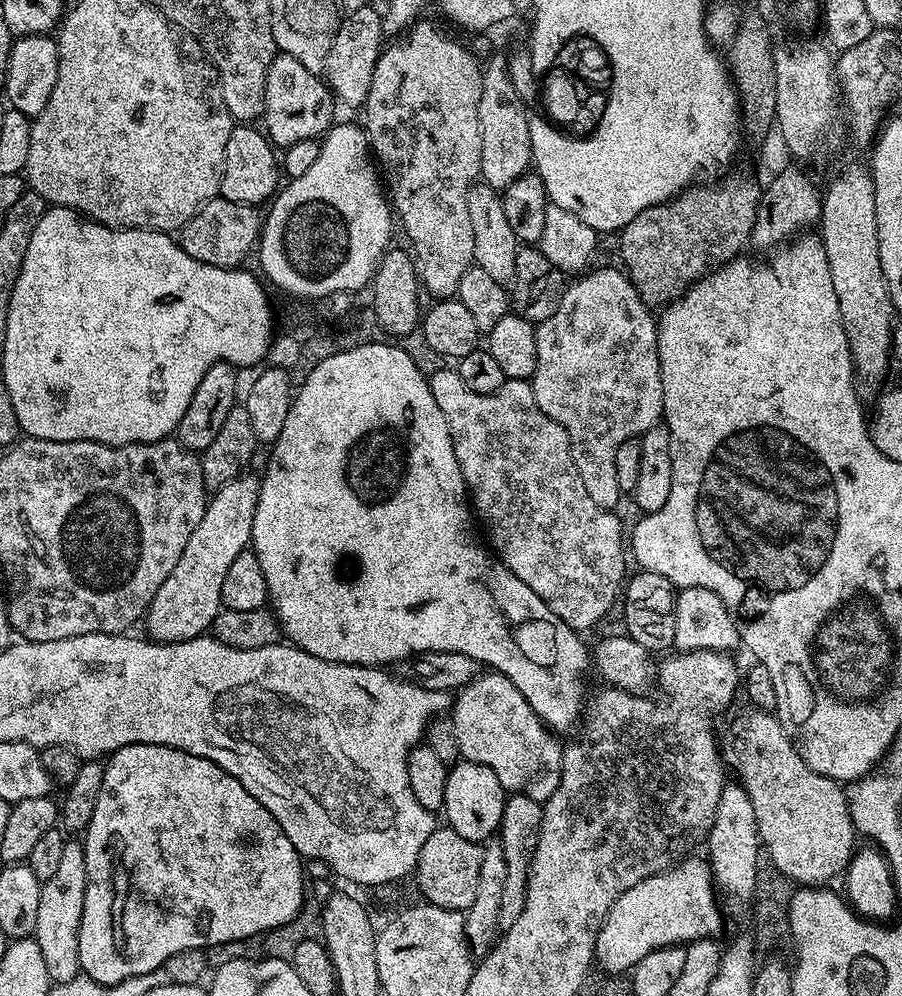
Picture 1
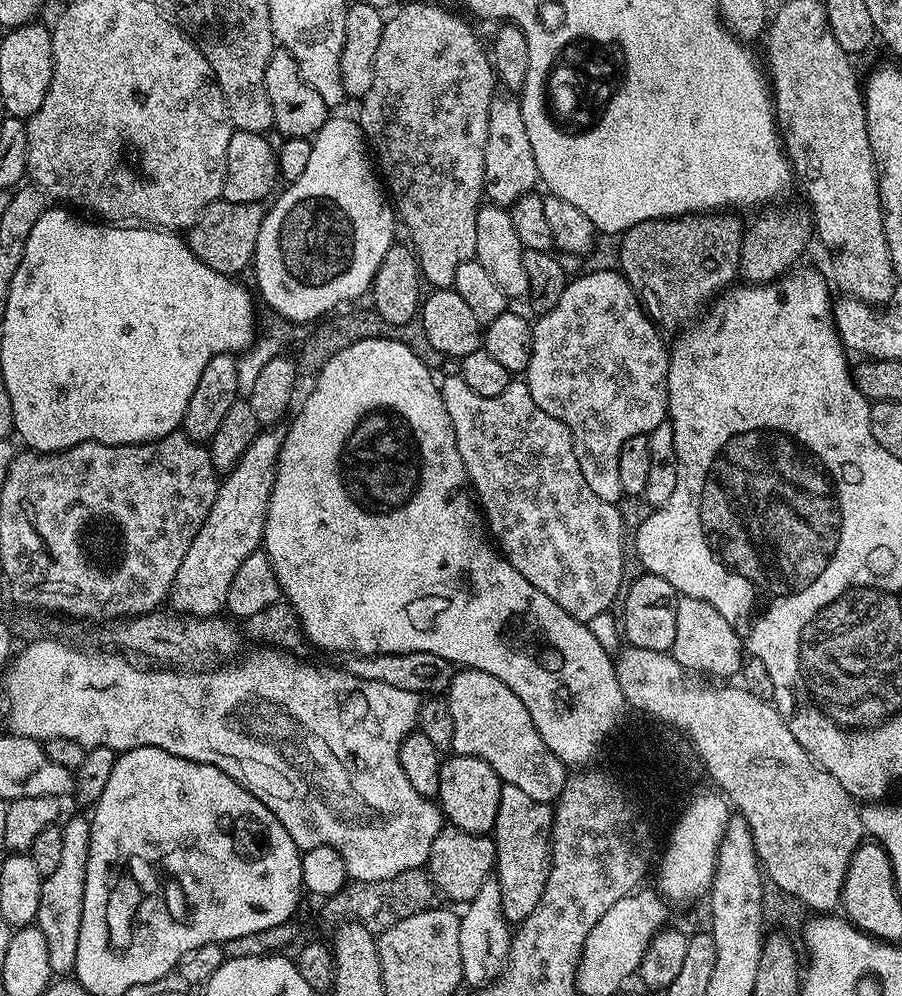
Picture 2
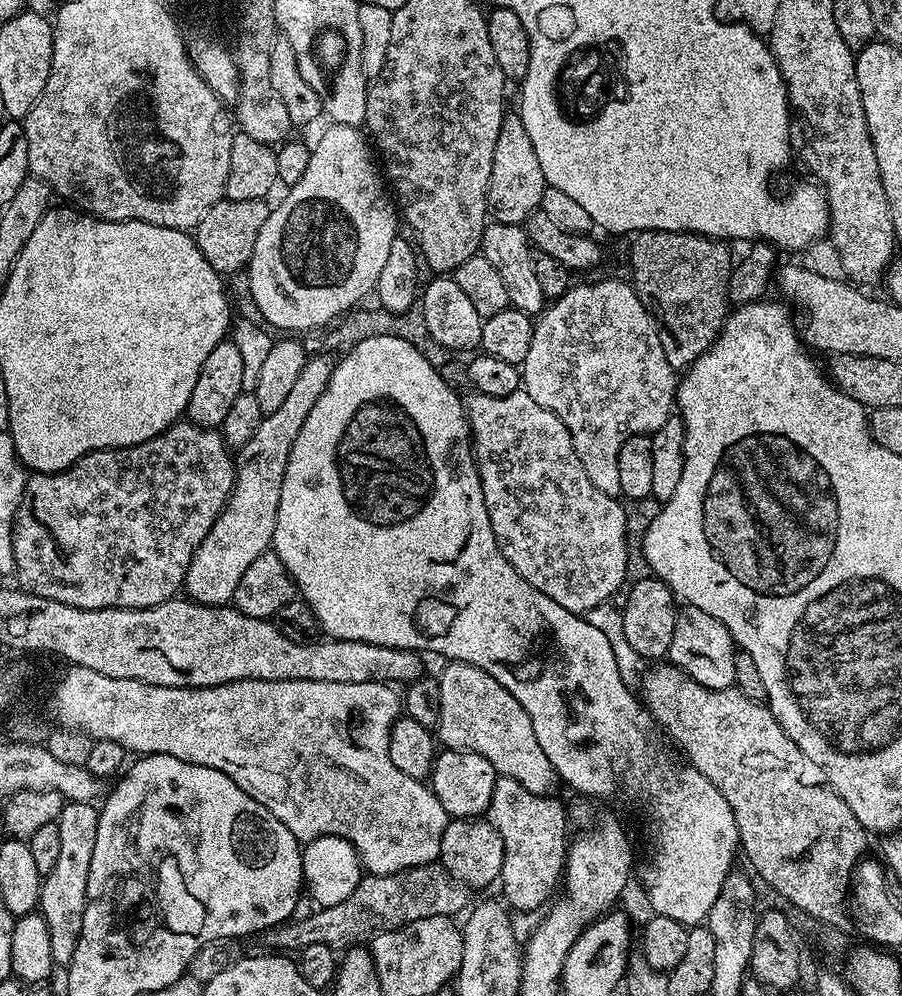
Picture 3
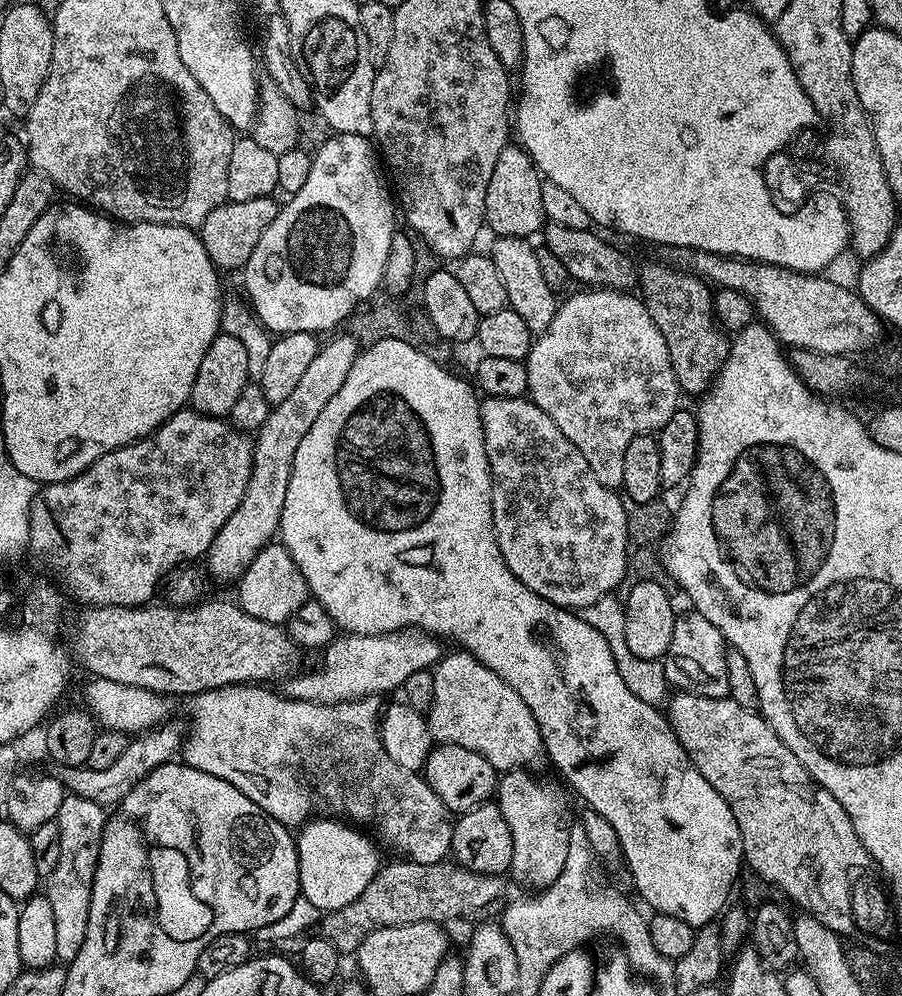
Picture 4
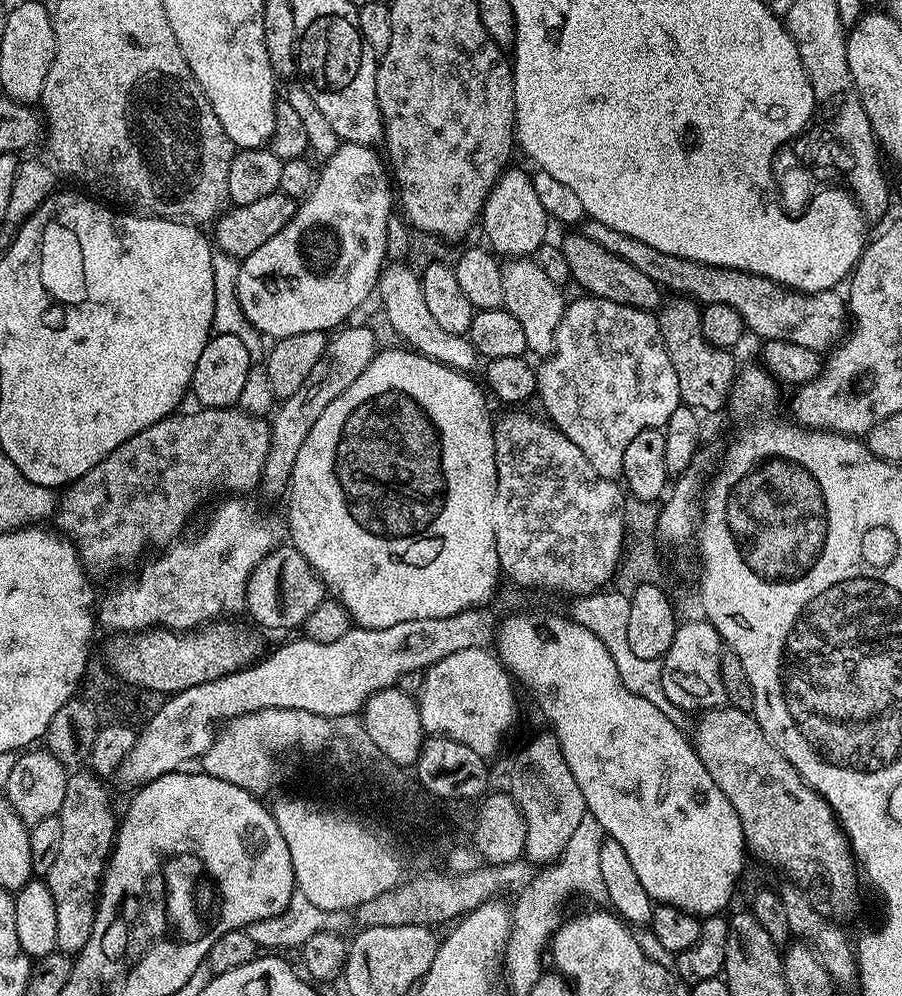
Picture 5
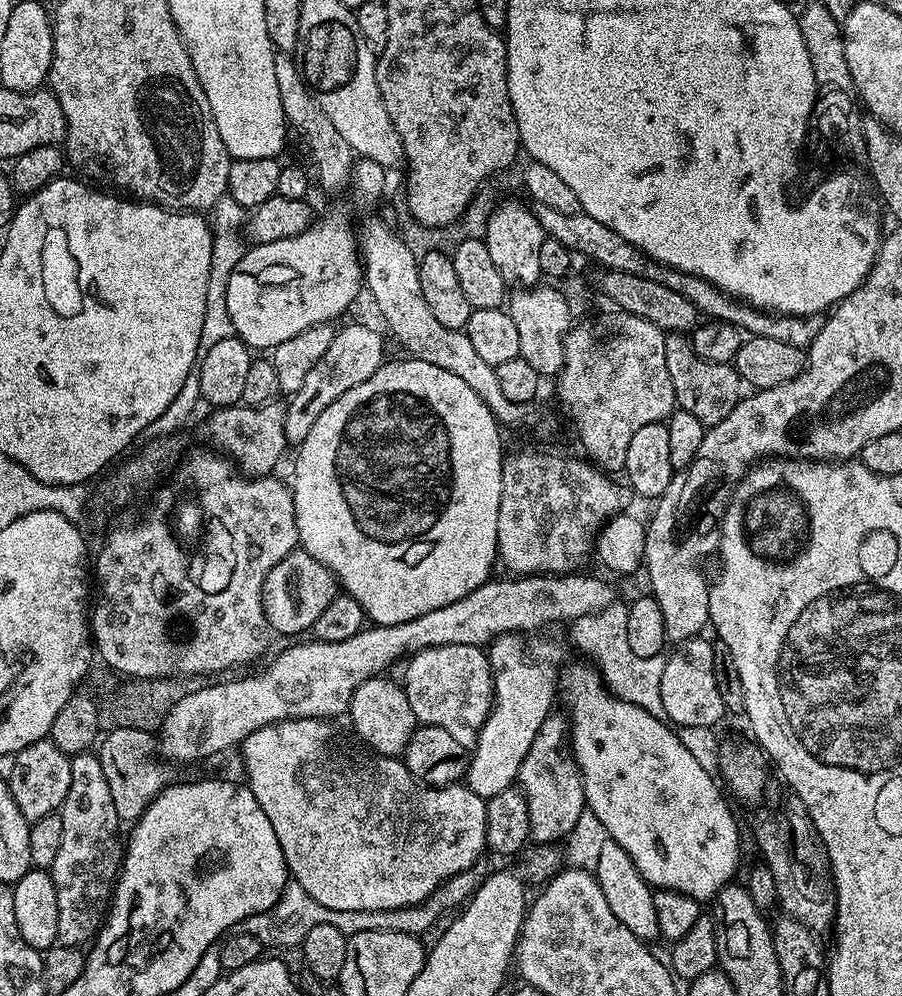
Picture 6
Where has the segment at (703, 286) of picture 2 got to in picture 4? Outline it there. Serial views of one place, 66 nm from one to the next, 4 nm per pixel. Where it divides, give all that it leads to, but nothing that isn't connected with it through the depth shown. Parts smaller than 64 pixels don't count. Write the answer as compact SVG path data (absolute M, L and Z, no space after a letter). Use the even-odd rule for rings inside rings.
M659 262L639 269L638 288L650 310L650 318L654 318L654 326L658 326L662 338L666 338L670 366L674 366L674 378L680 383L681 393L707 392L730 351L729 337L718 327L712 314L714 292L708 281Z

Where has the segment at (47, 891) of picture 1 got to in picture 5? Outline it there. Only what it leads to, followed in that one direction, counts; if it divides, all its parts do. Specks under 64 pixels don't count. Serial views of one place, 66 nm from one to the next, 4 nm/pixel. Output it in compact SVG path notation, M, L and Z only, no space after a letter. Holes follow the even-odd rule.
M88 770L73 771L66 782L66 798L59 814L62 847L46 877L50 894L54 894L54 910L58 913L56 947L62 953L78 953L86 942L90 942L104 870L116 842L118 816L112 813L112 804L108 801L104 784L101 777Z

